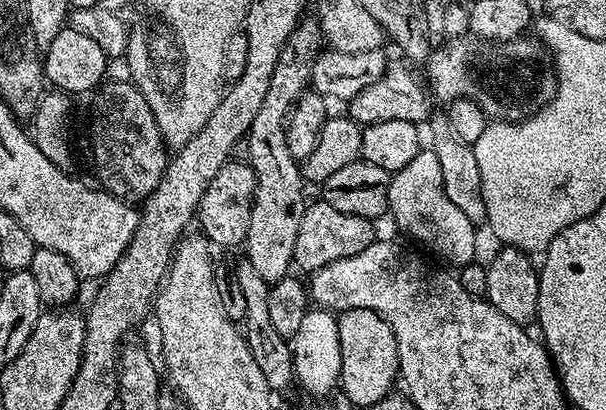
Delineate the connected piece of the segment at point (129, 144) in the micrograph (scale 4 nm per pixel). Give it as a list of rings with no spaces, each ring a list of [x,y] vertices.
[[[105,81],[95,91],[96,99],[92,102],[92,115],[88,118],[88,138],[92,141],[92,162],[96,165],[96,174],[100,177],[99,185],[112,193],[116,198],[125,200],[143,200],[154,193],[168,166],[169,151],[160,141],[160,129],[156,127],[154,112],[150,112],[150,104],[146,104],[146,96],[132,83]]]

